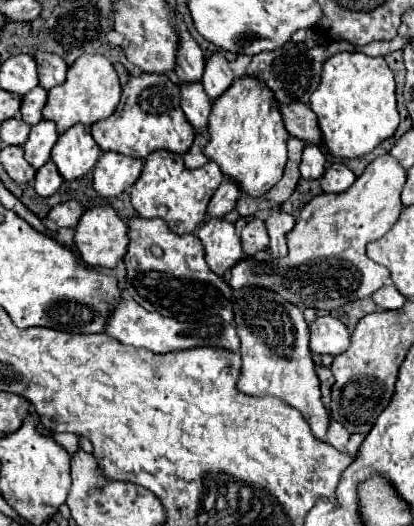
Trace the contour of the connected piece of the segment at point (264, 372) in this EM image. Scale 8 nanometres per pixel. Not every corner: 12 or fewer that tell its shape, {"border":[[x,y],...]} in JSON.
{"border":[[233,290],[237,388],[271,394],[325,440],[303,312],[271,290]]}

